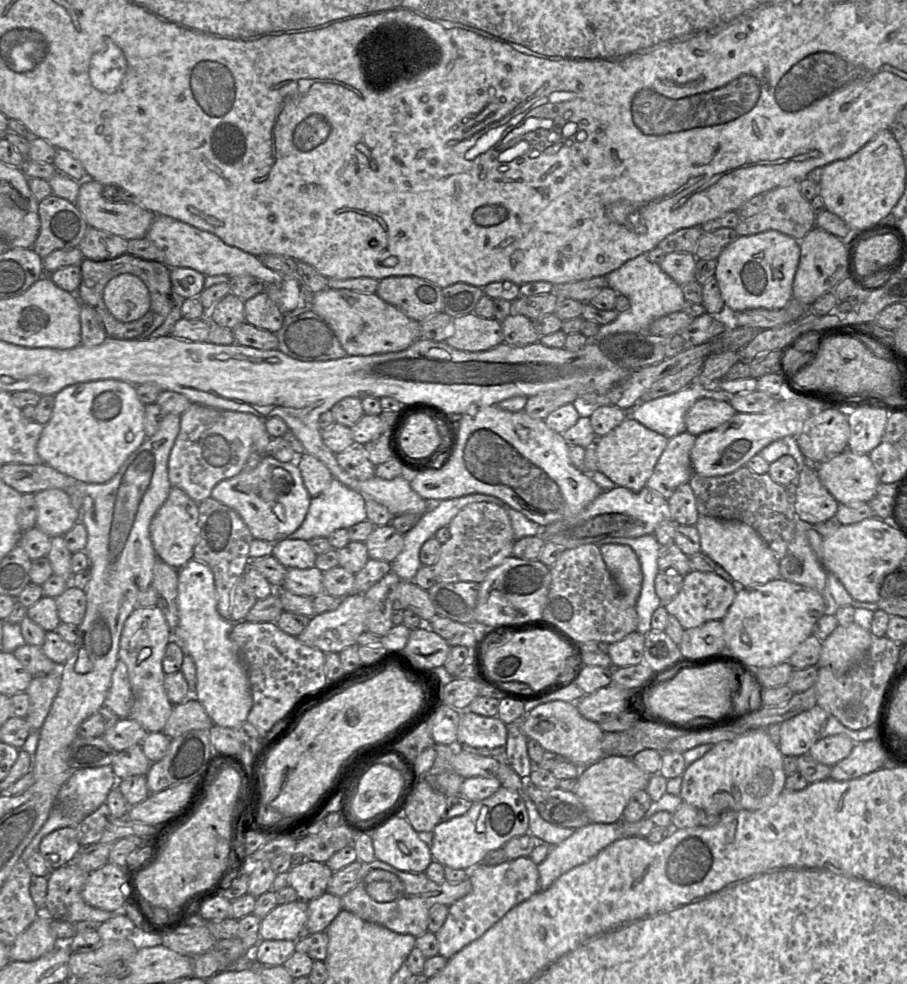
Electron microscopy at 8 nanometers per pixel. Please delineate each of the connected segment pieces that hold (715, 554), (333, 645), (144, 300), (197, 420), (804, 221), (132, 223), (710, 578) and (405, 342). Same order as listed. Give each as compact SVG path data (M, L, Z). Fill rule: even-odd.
M699 515L695 526L700 535L701 551L727 571L739 584L758 585L781 578L779 561L751 526L736 520L725 521L702 515Z
M349 594L341 599L337 609L327 611L310 618L310 622L297 639L324 653L340 653L344 648L357 645L358 638L367 631L367 619L373 611L373 602L365 594Z
M128 273L108 281L103 300L111 315L123 323L139 320L150 308L147 286L139 277Z
M194 403L180 420L180 431L169 455L168 477L173 487L183 490L196 503L210 497L219 482L236 476L245 468L255 439L266 430L265 421L251 413Z
M799 183L780 186L764 194L764 208L754 217L739 220L734 228L739 236L754 235L768 230L775 230L796 240L801 240L815 227L816 215L810 201L800 192Z
M88 178L80 182L76 206L88 227L121 236L127 241L145 237L156 214L137 203L112 204L106 202L105 196L102 198L102 189L105 185Z
M690 571L676 596L663 604L668 614L674 616L684 629L701 626L708 621L721 621L736 596L735 588L715 572Z
M325 288L314 294L311 310L330 324L348 355L398 352L407 349L421 338L420 322L410 319L376 293Z

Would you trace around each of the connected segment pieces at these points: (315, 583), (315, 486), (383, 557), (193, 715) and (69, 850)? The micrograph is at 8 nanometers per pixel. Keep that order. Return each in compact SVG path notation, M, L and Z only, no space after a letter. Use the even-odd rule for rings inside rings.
M315 566L307 569L290 568L287 570L282 588L276 589L284 589L296 595L314 598L323 592L323 572Z
M303 453L296 462L311 498L317 497L329 487L333 476L321 460L311 454Z
M391 524L376 526L365 544L370 559L391 563L404 548L404 534Z
M190 696L182 703L173 705L163 733L172 739L195 729L210 730L213 725L201 703Z
M64 827L44 837L39 852L54 870L72 862L81 848L76 828Z

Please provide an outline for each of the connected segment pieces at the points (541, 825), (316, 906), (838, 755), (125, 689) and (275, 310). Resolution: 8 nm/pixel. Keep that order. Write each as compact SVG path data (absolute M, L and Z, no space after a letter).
M525 787L521 792L529 816L529 832L538 842L555 846L575 832L576 829L558 827L544 820L539 814L535 803L526 794Z
M326 891L308 902L308 919L303 936L326 931L333 919L342 910L341 897Z
M838 734L818 740L808 754L817 762L832 767L848 757L854 747L854 741L846 735Z
M118 659L112 674L111 686L104 701L104 706L111 709L119 719L128 718L130 716L133 706L133 694L127 666L121 659Z
M266 291L246 300L244 306L247 323L272 333L277 333L282 327L285 316Z

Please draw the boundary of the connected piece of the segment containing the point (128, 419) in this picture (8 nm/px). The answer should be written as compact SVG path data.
M96 380L62 389L54 395L51 418L37 443L42 464L84 483L108 482L146 440L144 410L136 386L125 381Z

